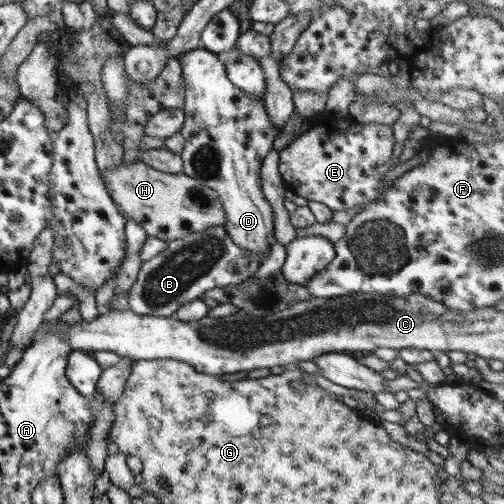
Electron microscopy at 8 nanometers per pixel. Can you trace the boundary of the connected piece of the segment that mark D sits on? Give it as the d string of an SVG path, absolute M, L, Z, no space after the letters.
M197 47L196 49L190 50L190 52L185 52L185 54L179 55L177 58L179 60L179 65L181 65L182 83L184 84L184 103L181 106L184 114L184 121L182 128L179 131L179 134L181 134L184 140L184 146L180 153L180 159L182 160L182 173L194 178L199 184L202 184L204 187L210 188L213 192L217 193L219 202L221 202L221 208L223 208L223 212L225 213L226 221L224 222L223 227L226 230L228 237L237 246L240 246L243 250L249 252L251 260L253 259L253 254L258 254L260 258L265 258L269 251L269 236L274 234L274 214L269 202L265 200L262 193L262 186L260 183L260 164L263 157L272 148L271 143L275 136L277 136L278 132L272 126L271 121L267 118L267 113L265 113L265 109L263 108L263 97L256 98L256 96L250 96L250 94L246 94L246 92L243 92L233 86L226 77L226 71L223 63L217 59L215 53L211 53L209 50Z

